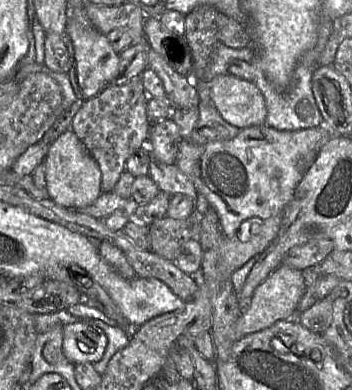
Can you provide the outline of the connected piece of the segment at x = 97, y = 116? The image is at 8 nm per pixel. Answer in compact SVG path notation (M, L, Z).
M140 76L122 85L109 85L97 96L84 100L72 120L70 130L85 145L101 170L102 192L112 192L121 174L126 170L127 159L146 146L152 122L147 114L149 96Z

